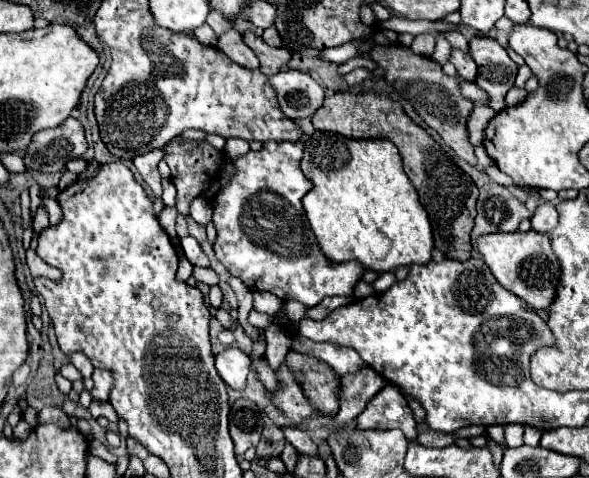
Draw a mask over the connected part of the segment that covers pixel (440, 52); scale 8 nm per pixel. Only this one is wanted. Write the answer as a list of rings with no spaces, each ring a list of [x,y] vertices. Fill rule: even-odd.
[[[437,38],[437,48],[435,48],[435,52],[433,52],[433,60],[435,62],[439,62],[439,64],[445,64],[445,62],[449,62],[449,54],[451,54],[451,46],[449,46],[449,42],[445,42],[445,38]]]

